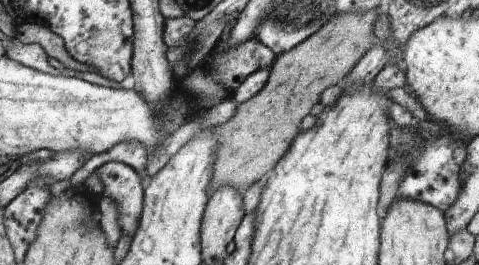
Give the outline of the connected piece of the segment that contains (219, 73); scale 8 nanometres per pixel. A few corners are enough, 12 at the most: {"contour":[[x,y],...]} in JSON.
{"contour":[[250,38],[215,54],[216,80],[233,93],[251,74],[269,69],[271,48]]}

